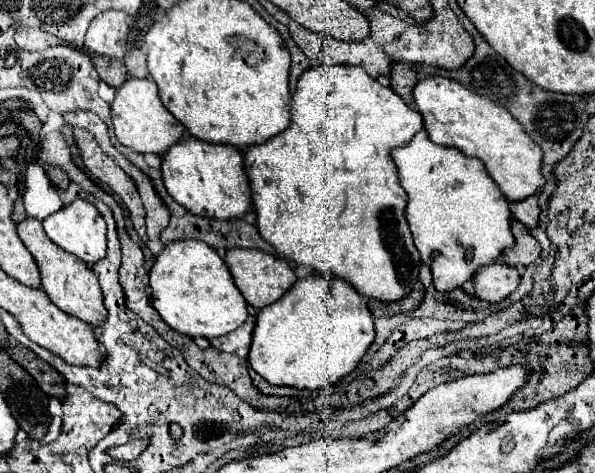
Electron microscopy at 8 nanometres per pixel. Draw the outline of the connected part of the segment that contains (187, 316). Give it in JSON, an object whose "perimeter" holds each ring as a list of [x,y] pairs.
{"perimeter":[[[172,241],[156,257],[150,269],[152,305],[178,333],[188,337],[222,337],[238,329],[246,319],[246,301],[240,295],[224,259],[204,241]]]}

